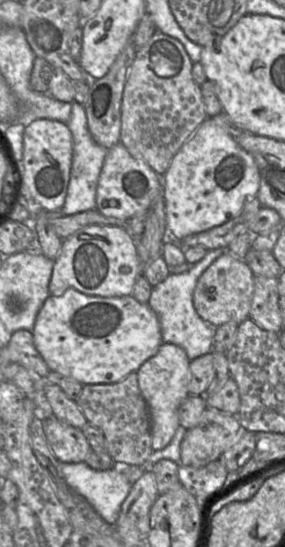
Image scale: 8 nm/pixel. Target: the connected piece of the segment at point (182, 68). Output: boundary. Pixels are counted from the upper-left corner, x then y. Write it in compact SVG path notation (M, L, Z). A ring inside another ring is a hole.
M156 32L137 50L122 97L120 143L143 159L159 176L208 117L201 87L192 77L193 62L175 38Z

